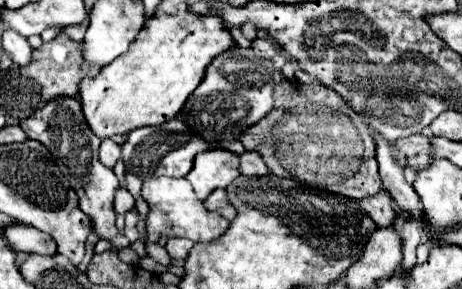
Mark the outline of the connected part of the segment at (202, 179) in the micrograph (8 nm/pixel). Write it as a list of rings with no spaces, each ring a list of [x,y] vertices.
[[[208,150],[196,156],[194,168],[186,176],[186,180],[192,184],[196,196],[204,200],[212,190],[226,188],[240,174],[238,166],[238,154],[232,154],[228,150]]]

